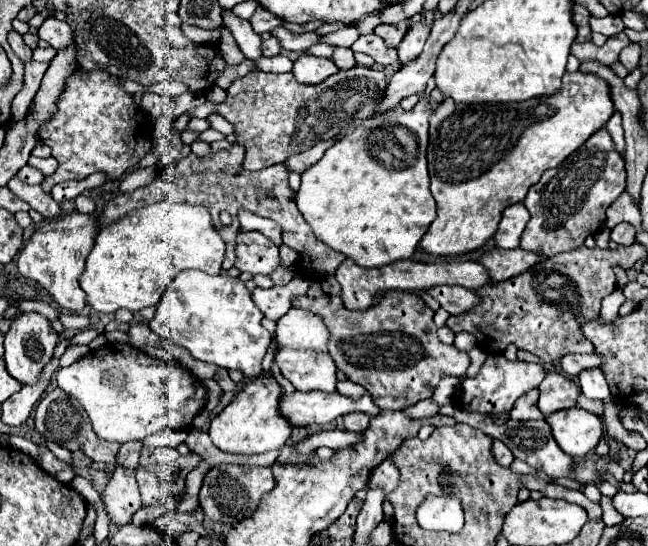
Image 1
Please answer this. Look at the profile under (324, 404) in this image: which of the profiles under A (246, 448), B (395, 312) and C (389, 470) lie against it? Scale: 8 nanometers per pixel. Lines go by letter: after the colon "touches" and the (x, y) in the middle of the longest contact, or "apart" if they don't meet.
A: touches (282, 413)
B: touches (373, 400)
C: apart

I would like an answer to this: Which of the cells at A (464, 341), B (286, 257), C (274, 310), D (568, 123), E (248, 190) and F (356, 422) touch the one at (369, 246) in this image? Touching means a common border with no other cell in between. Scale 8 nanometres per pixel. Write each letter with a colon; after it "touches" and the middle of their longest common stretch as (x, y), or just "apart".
A: apart
B: apart
C: apart
D: touches (429, 176)
E: touches (312, 229)
F: apart

